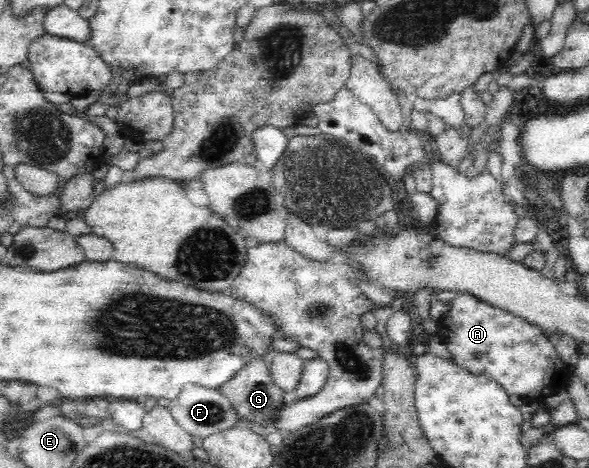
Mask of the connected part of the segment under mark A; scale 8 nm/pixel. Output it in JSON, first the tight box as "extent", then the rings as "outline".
{"extent":[438,293,573,400],"outline":[[[469,293],[453,298],[447,306],[446,316],[439,320],[438,336],[445,342],[455,364],[472,371],[473,374],[488,374],[503,387],[507,395],[515,394],[524,400],[543,400],[567,387],[573,368],[559,359],[554,343],[537,326],[532,326],[523,318],[505,310],[490,306]]]}

